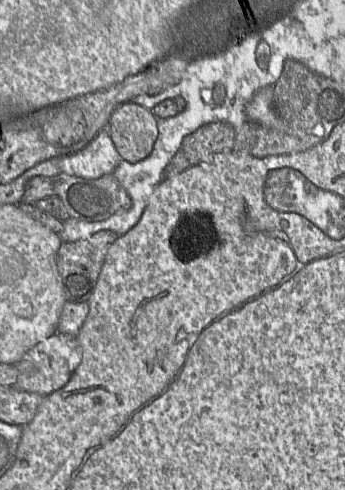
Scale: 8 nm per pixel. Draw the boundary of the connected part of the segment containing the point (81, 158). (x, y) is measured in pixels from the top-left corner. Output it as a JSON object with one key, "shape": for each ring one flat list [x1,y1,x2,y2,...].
{"shape":[[103,129,81,150,60,157,59,166,65,174,97,179,114,173,121,160,107,129]]}

